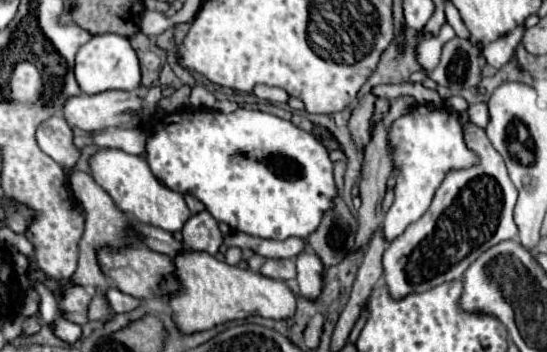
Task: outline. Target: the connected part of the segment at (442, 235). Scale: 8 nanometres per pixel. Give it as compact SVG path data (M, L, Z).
M466 111L460 113L462 125L464 125L464 137L466 137L466 147L480 157L480 163L472 165L470 169L454 169L446 175L442 185L438 187L430 209L416 221L412 223L398 239L390 243L390 247L384 253L384 279L390 289L390 295L394 299L402 299L410 293L420 293L428 291L440 283L460 279L462 273L490 247L498 245L500 241L514 239L518 235L516 223L512 219L512 209L518 197L518 191L514 189L506 165L502 161L502 155L490 145L490 139L486 137L484 129L478 129L476 125L470 125L470 119L466 117Z

